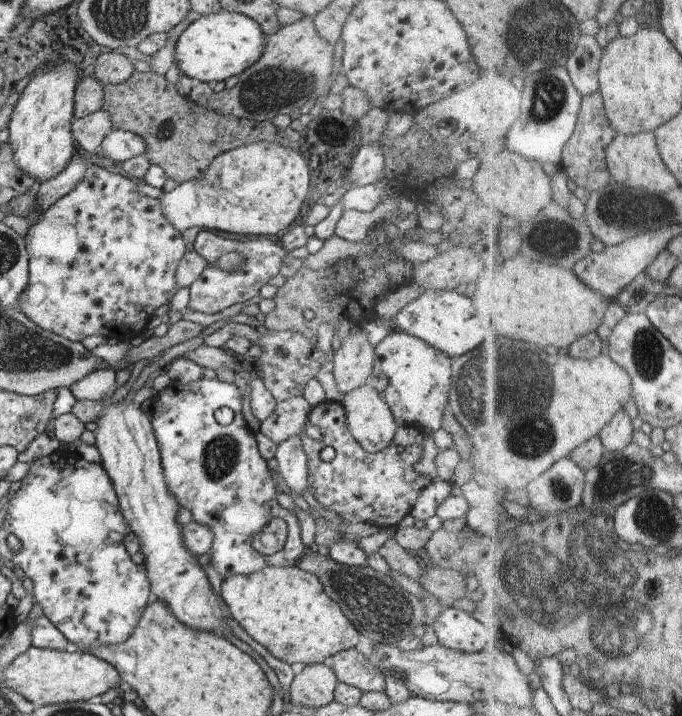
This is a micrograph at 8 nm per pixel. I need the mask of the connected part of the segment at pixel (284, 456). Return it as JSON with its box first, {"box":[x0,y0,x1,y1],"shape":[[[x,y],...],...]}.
{"box":[275,436,309,496],"shape":[[[292,436],[278,445],[275,458],[278,462],[278,474],[282,478],[285,489],[302,496],[309,485],[307,478],[308,460],[301,448],[299,436]]]}

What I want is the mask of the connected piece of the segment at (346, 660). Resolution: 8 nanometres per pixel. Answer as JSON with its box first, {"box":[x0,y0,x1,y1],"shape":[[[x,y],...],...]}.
{"box":[329,648,385,693],"shape":[[[355,648],[338,652],[329,659],[329,665],[338,680],[358,688],[362,693],[367,691],[385,692],[385,676],[367,659],[367,656]]]}

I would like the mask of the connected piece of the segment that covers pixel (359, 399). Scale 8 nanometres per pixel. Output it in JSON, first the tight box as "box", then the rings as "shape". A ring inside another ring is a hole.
{"box":[340,382,400,452],"shape":[[[370,382],[344,395],[340,404],[345,411],[345,422],[350,434],[367,452],[381,452],[393,442],[397,428],[400,426],[399,422],[393,418],[388,404],[380,398],[379,392],[373,388]]]}

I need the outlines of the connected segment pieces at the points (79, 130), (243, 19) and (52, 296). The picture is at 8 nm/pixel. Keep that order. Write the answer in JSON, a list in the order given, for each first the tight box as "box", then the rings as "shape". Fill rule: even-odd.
[{"box":[71,110,114,154],"shape":[[[102,110],[74,119],[71,125],[77,148],[93,154],[98,152],[102,140],[114,130],[111,117]]]},{"box":[174,11,267,83],"shape":[[[225,11],[217,14],[200,15],[176,42],[174,61],[178,65],[181,75],[194,79],[199,83],[211,81],[225,81],[234,75],[240,75],[246,68],[252,67],[262,56],[267,44],[267,36],[258,22],[241,13]]]},{"box":[20,164,187,342],"shape":[[[90,164],[87,178],[78,184],[67,196],[60,198],[53,206],[39,214],[35,222],[25,236],[25,248],[29,257],[29,282],[20,296],[20,311],[39,328],[62,336],[71,342],[81,342],[88,336],[102,335],[107,341],[137,341],[154,316],[154,310],[160,306],[167,305],[179,290],[176,285],[175,273],[180,260],[187,252],[183,234],[164,219],[163,208],[159,200],[142,196],[136,187],[137,180],[132,180],[118,171],[100,168]]]}]

